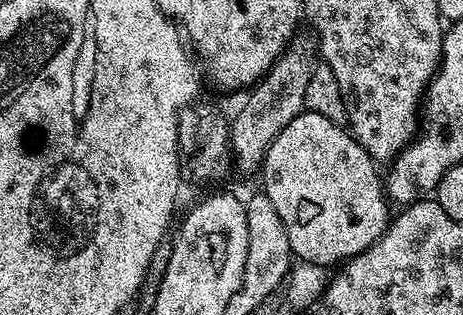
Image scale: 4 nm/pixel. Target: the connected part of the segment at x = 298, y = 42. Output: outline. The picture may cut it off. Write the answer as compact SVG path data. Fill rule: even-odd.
M295 38L273 65L263 79L254 84L246 104L238 111L238 116L230 123L230 155L235 168L242 171L257 172L264 157L276 141L280 129L288 125L306 106L306 90L316 66L316 43L313 38Z

